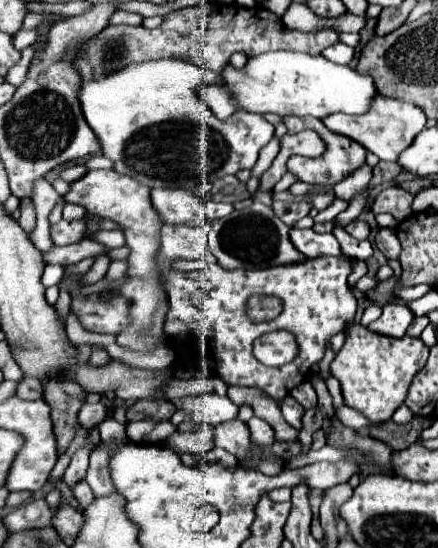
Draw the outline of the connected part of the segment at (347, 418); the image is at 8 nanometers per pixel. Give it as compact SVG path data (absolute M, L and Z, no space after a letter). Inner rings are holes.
M345 404L335 408L335 412L338 418L340 418L340 422L342 422L344 426L348 426L348 428L366 430L366 428L372 426L372 422L366 422L366 420L362 418L362 414L358 414L358 410L354 410L354 408L350 408L350 406L346 406Z

